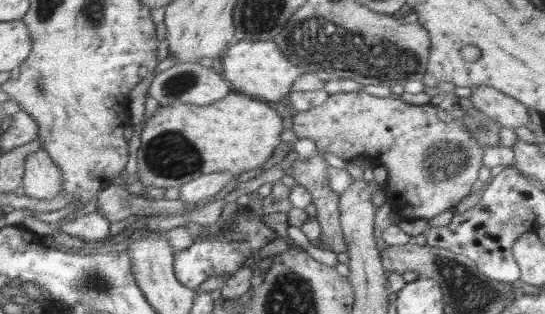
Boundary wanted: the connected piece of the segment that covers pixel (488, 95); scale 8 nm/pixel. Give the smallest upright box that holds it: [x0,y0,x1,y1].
[470,85,529,131]

